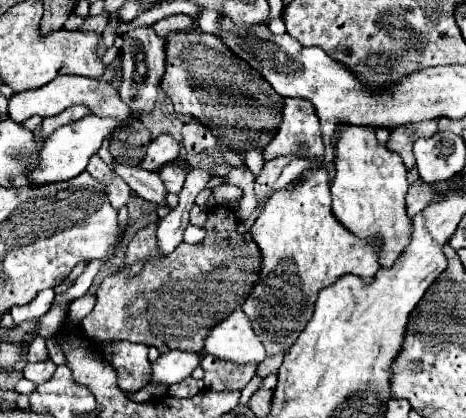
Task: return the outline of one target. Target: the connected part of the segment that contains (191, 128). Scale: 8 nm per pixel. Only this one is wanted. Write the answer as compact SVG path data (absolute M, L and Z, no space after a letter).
M196 120L186 122L182 128L182 144L188 154L200 154L206 148L214 148L216 142L218 138L212 134L212 130Z

